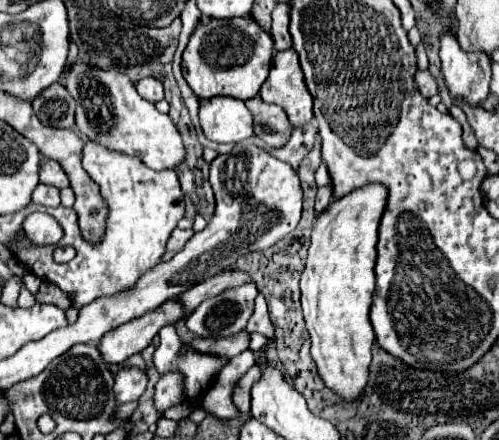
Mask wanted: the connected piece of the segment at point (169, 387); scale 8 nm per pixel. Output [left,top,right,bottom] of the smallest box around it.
[154,371,184,411]

